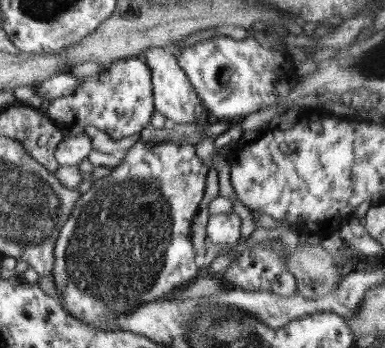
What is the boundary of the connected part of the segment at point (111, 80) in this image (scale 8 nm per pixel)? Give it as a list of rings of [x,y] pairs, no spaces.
[[[136,57],[104,65],[102,74],[85,76],[74,93],[50,101],[46,115],[56,124],[65,127],[96,126],[114,140],[140,134],[155,110],[150,67]]]

